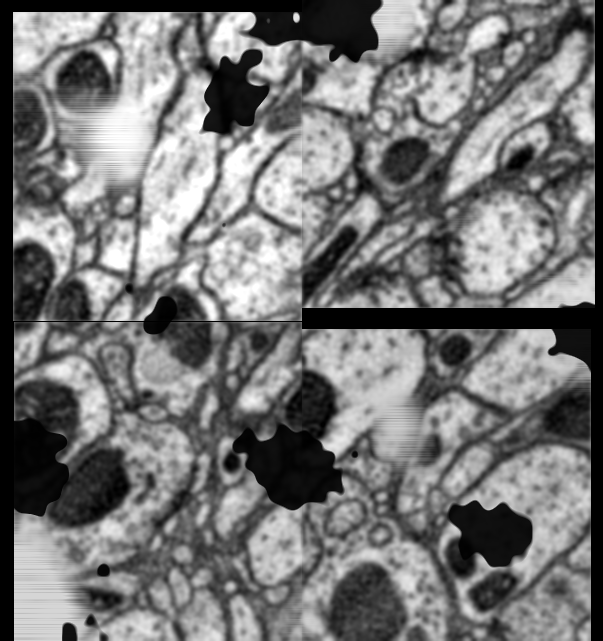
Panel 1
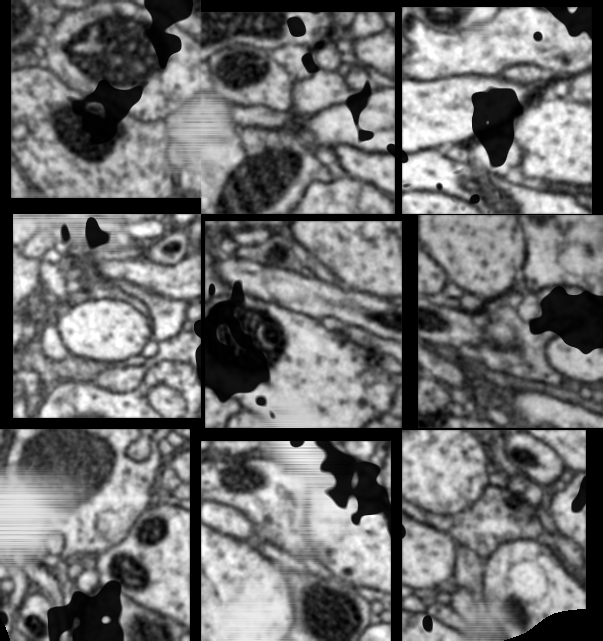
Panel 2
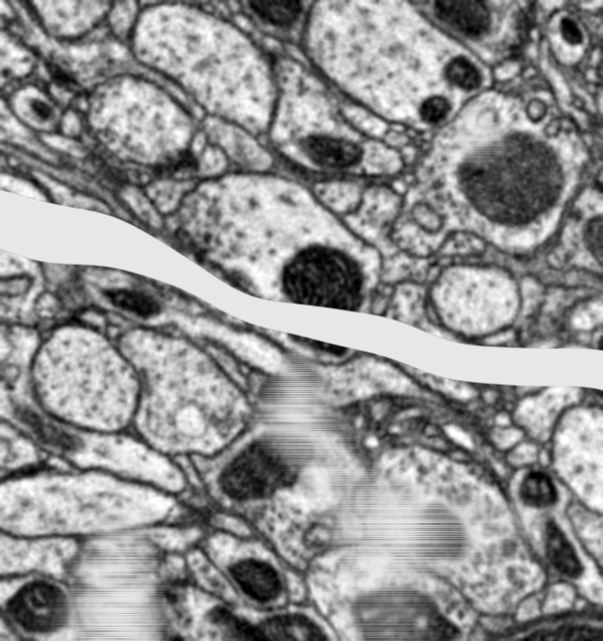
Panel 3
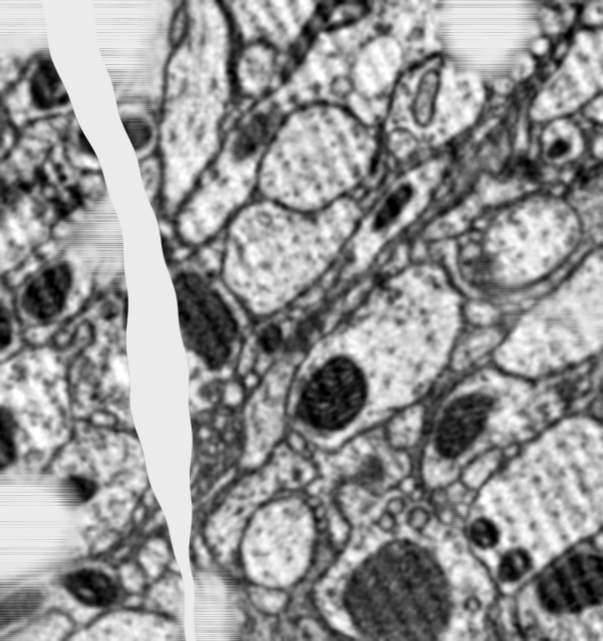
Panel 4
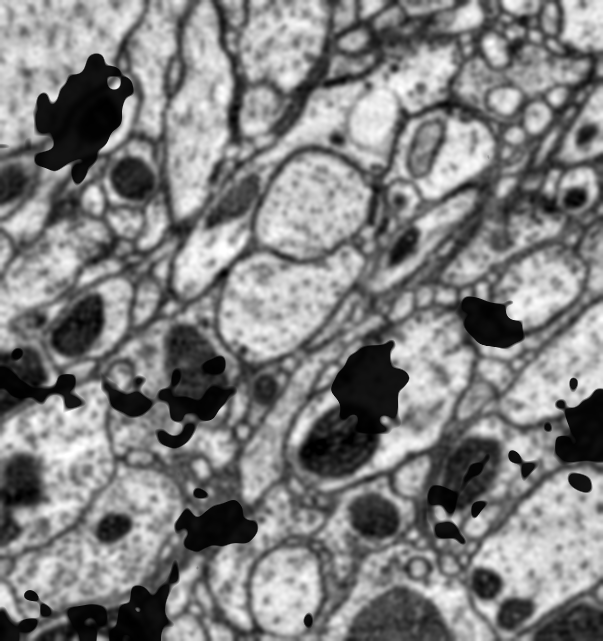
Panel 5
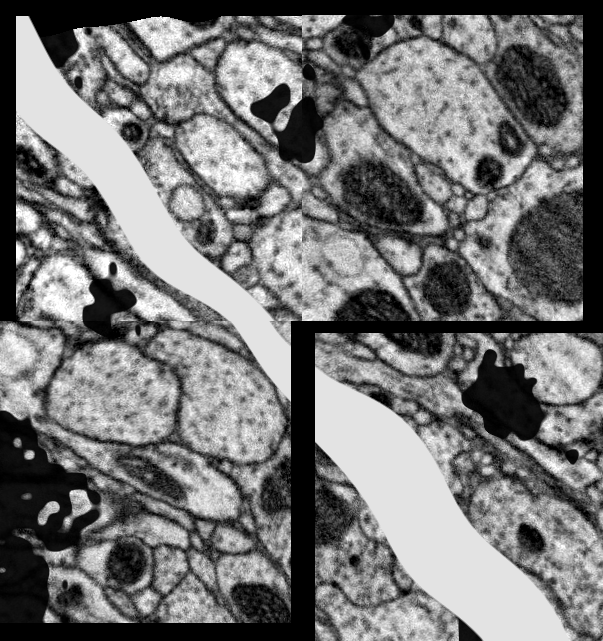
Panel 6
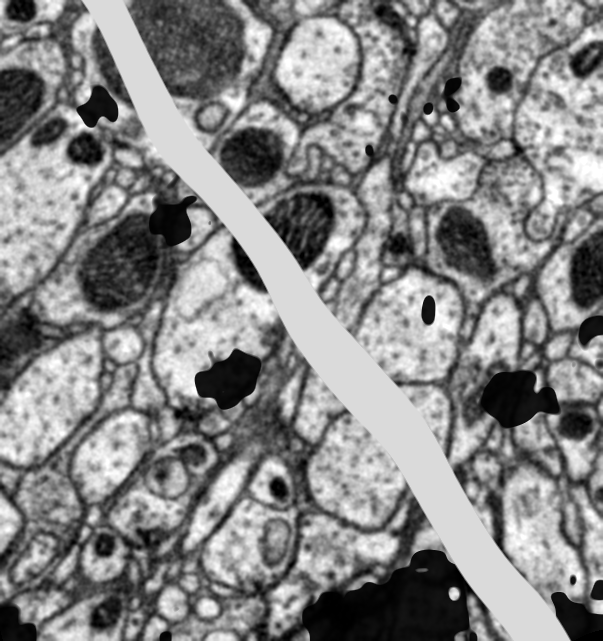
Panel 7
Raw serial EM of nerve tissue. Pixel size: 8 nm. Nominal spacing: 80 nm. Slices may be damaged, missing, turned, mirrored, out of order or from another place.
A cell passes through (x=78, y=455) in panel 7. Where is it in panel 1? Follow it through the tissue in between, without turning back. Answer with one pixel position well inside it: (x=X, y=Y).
(x=505, y=236)

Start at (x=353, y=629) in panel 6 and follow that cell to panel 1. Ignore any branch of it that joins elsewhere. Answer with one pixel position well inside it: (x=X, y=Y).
(x=47, y=416)

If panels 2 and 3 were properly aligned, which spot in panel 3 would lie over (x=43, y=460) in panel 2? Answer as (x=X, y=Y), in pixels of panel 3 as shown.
(x=533, y=189)

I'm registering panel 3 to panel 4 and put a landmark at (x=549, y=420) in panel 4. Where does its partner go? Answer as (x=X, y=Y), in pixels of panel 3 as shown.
(x=309, y=69)

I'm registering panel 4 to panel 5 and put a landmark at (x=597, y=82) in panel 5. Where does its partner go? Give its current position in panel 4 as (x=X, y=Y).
(x=580, y=29)

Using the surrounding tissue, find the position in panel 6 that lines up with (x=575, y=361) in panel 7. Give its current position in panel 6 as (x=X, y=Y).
(x=184, y=575)

